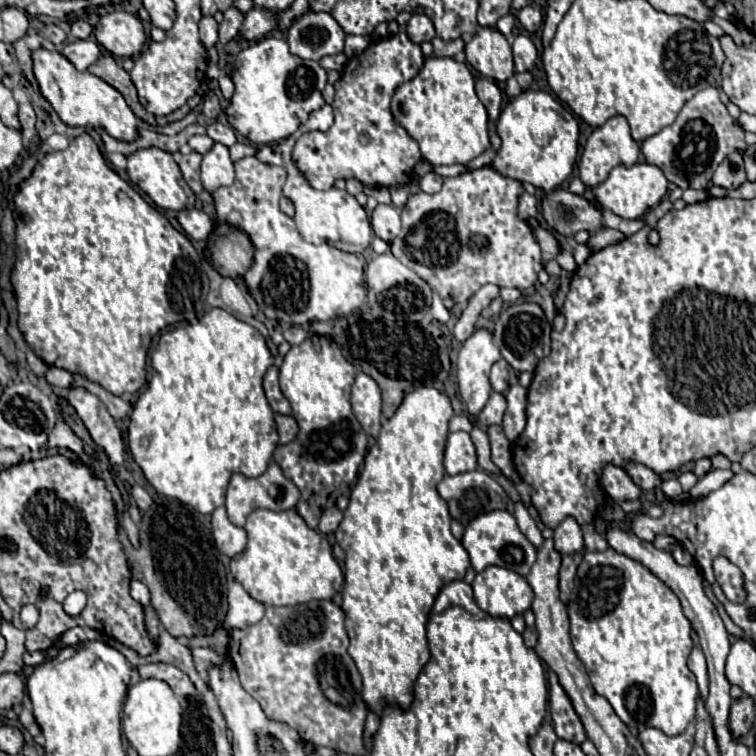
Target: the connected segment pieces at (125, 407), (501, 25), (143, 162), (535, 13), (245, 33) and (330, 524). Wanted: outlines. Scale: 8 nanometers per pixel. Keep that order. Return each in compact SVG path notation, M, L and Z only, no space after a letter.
M74 375L72 385L74 385L74 387L82 387L82 389L90 391L92 395L100 397L100 399L104 401L104 405L108 407L108 413L110 413L114 419L124 419L124 417L130 413L130 409L132 409L128 401L124 401L122 397L112 395L110 391L106 391L104 387L100 387L98 383L94 383L94 381L90 381L90 379L82 377L82 375Z
M504 15L504 17L496 23L498 31L500 31L510 43L514 41L514 37L512 37L512 25L514 25L514 17L512 17L512 15Z
M150 147L150 149L140 149L128 157L128 167L126 167L128 177L132 183L136 183L160 209L170 209L170 211L184 211L184 209L194 209L196 195L194 191L186 185L182 179L180 167L174 161L174 157L168 151Z
M526 5L526 7L520 9L520 13L518 13L518 21L524 25L526 31L534 33L534 31L538 31L538 29L542 27L542 13L540 13L538 9Z
M250 9L244 15L244 27L242 27L240 33L248 41L262 39L276 27L278 17L280 17L280 13L270 13L270 11L264 11L264 9Z
M330 507L330 509L326 509L326 511L322 513L322 517L320 517L320 531L322 531L324 535L334 533L340 523L342 523L342 511L340 511L338 507Z

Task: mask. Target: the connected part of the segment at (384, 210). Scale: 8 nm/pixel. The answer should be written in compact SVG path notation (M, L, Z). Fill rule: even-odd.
M378 205L372 211L370 223L372 223L372 229L374 229L376 237L390 243L400 233L400 211L392 205Z

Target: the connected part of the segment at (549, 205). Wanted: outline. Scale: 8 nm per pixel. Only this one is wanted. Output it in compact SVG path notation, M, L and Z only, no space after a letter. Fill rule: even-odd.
M558 189L542 199L542 215L548 227L558 233L574 235L578 231L596 233L604 229L602 211L580 195Z

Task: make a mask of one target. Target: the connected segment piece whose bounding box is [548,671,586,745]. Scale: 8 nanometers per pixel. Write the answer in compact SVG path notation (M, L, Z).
M552 671L548 673L548 681L550 681L550 715L552 715L552 723L558 739L578 743L578 745L584 743L586 741L584 727Z

